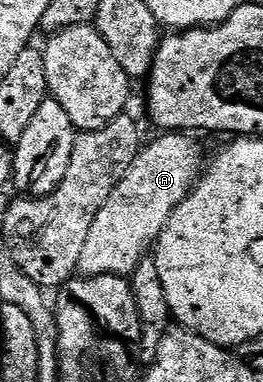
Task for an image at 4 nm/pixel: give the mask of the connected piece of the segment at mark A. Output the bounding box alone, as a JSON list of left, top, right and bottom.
[80,133,206,277]

